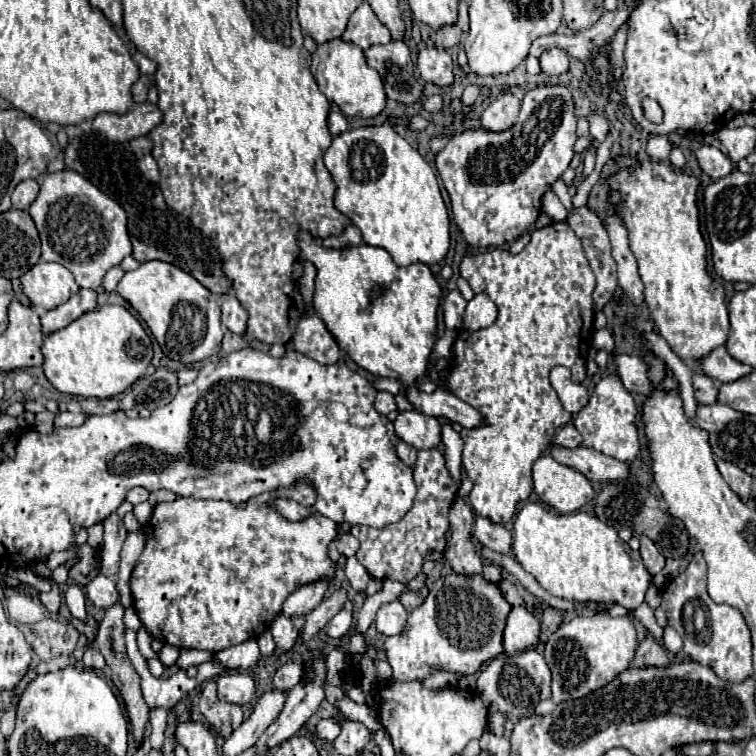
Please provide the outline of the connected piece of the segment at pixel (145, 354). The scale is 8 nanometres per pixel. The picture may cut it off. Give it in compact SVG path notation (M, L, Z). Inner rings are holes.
M106 304L46 336L42 354L44 374L56 390L84 398L112 398L146 372L152 360L152 340L128 308Z

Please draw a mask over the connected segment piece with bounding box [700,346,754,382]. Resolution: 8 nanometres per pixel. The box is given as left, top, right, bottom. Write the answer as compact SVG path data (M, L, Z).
M720 346L720 348L712 350L706 358L702 358L700 368L706 376L716 378L720 382L734 382L754 370L752 366L746 366L746 364L740 364L738 360L734 360L728 354L726 346Z

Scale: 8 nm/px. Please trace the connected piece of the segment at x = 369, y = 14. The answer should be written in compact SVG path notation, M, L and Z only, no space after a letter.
M364 2L360 8L350 16L348 26L344 30L344 36L340 36L344 42L352 42L360 46L362 50L370 48L372 44L388 44L390 32L388 28L378 20L378 16L372 12L370 4Z

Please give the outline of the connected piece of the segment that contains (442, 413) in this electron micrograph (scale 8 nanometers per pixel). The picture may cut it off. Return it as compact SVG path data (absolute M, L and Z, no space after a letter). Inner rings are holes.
M444 372L438 380L438 388L432 394L426 394L418 388L418 384L422 384L422 380L418 380L416 384L408 386L406 390L406 398L414 404L414 408L420 414L426 416L434 416L434 418L448 418L452 422L458 422L462 428L478 428L484 426L486 420L484 416L474 410L470 404L462 402L458 396L454 396L452 392L448 392L448 388L444 388L444 380L446 380Z

